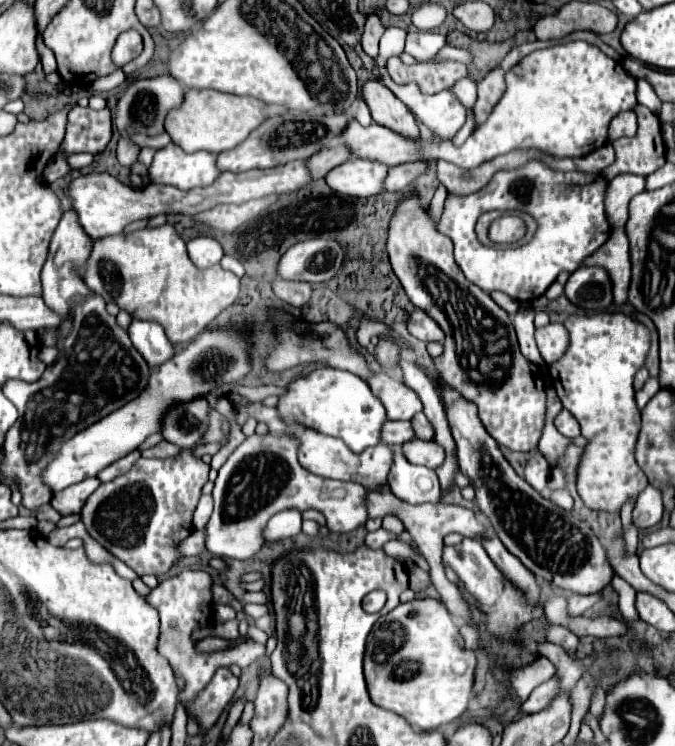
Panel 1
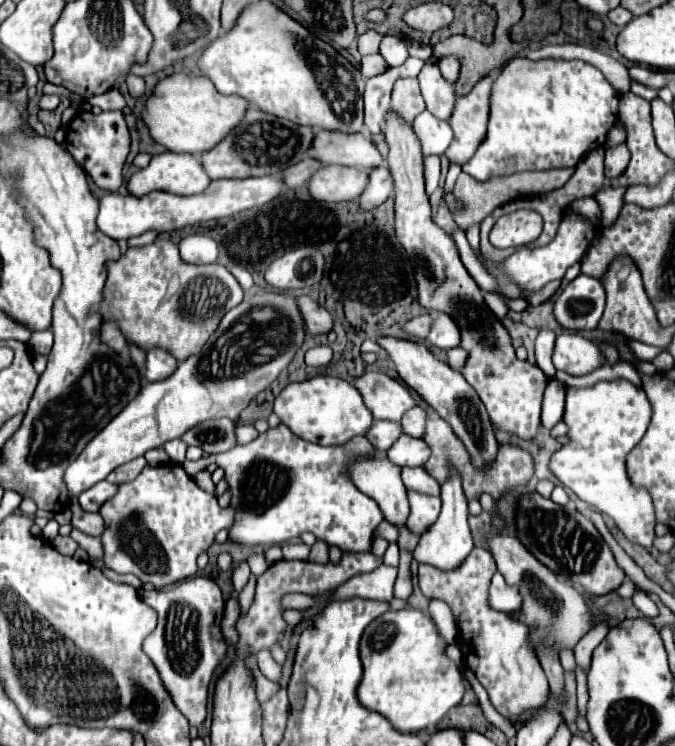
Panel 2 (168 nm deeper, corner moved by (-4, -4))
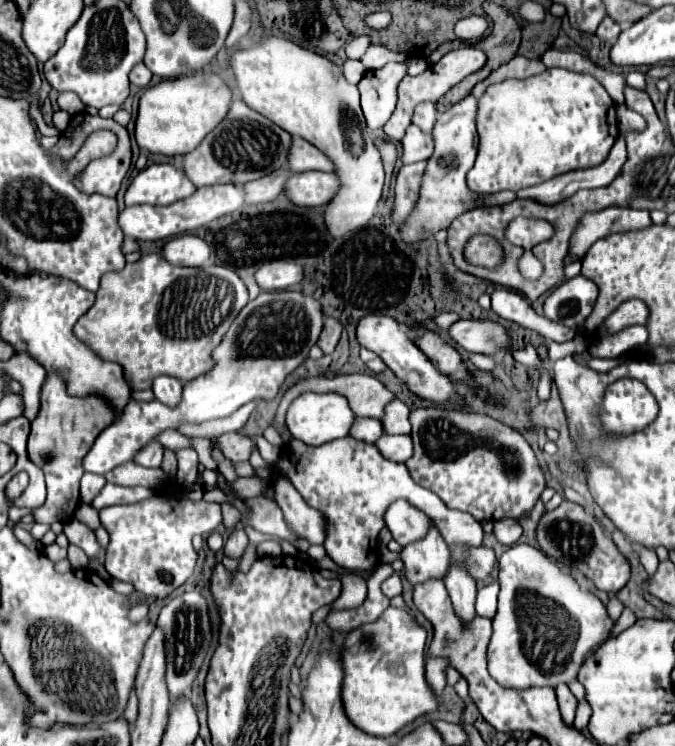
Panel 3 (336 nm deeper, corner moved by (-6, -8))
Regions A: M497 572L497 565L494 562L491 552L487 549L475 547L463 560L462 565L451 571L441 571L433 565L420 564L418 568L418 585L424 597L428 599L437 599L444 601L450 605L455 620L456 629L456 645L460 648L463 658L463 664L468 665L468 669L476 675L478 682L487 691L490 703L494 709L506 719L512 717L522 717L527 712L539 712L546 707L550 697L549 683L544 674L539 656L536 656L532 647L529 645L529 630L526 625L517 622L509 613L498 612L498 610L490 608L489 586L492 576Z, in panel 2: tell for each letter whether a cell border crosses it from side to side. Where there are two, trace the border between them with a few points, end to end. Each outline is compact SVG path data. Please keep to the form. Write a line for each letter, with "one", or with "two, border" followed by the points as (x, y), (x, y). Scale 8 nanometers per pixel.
A: one

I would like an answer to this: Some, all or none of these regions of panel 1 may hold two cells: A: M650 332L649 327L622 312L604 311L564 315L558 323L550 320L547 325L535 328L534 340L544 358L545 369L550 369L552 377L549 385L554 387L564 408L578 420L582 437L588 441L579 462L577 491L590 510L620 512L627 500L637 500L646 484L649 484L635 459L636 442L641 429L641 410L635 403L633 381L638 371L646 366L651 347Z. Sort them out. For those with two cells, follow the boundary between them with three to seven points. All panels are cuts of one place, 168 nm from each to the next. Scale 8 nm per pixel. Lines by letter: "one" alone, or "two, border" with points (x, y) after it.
A: two, border (561, 319), (567, 333), (567, 346), (561, 356), (546, 365)

